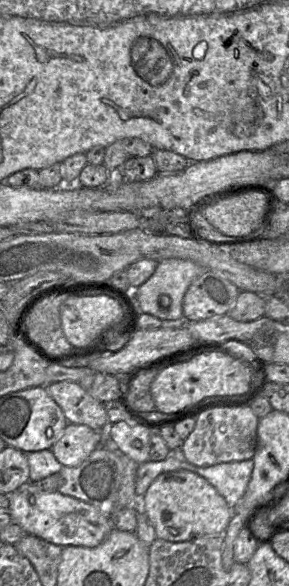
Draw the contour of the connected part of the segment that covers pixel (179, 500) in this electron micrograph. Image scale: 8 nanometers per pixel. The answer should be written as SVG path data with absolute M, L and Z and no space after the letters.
M188 470L160 474L141 498L141 509L153 525L158 539L182 542L204 536L223 536L232 508L205 478Z

